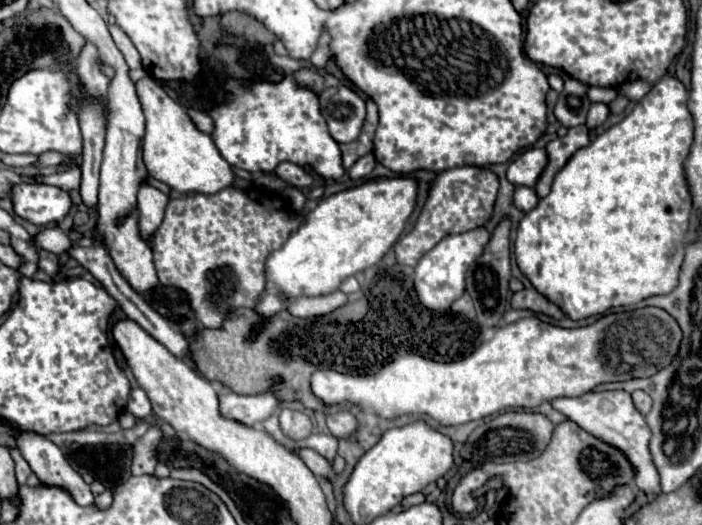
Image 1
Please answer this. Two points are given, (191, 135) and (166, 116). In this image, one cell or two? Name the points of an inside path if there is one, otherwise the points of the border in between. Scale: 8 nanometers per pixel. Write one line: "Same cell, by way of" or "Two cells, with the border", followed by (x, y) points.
Same cell, by way of (187, 136)

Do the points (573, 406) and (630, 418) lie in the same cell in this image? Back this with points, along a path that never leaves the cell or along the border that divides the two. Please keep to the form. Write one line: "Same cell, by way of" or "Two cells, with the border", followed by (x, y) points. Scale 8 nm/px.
Same cell, by way of (602, 417)

